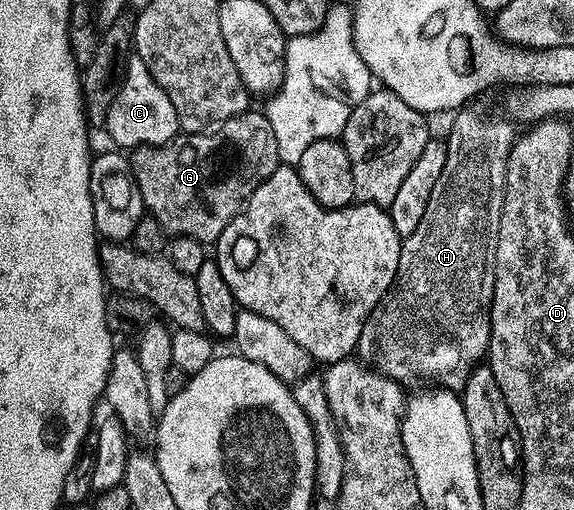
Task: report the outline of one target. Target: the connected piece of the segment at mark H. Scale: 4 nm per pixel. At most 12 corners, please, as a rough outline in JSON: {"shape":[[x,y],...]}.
{"shape":[[466,106],[357,355],[461,390],[490,350],[516,139]]}

